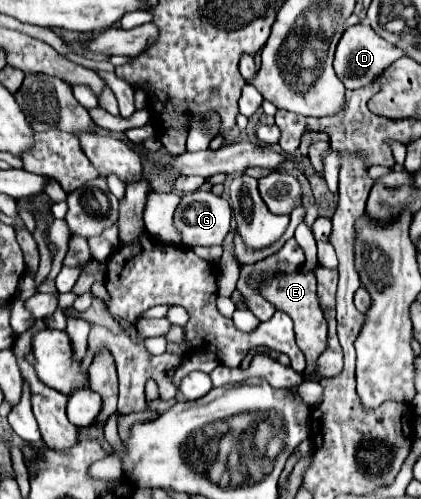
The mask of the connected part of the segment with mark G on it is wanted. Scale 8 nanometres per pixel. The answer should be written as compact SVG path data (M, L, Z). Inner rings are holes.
M207 190L185 194L175 212L175 226L185 246L223 244L231 222L231 206Z

